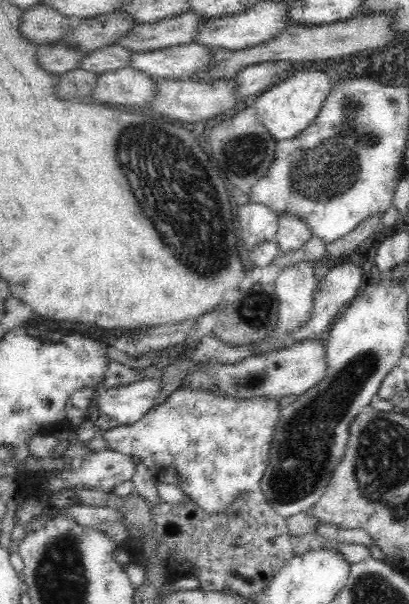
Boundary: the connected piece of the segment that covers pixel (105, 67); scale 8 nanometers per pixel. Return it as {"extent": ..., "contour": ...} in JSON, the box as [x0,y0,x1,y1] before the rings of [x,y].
{"extent":[81,43,134,76],"contour":[[[119,43],[98,48],[96,51],[86,54],[81,61],[81,68],[101,76],[109,71],[131,66],[131,57],[134,54],[134,51],[122,47]]]}

